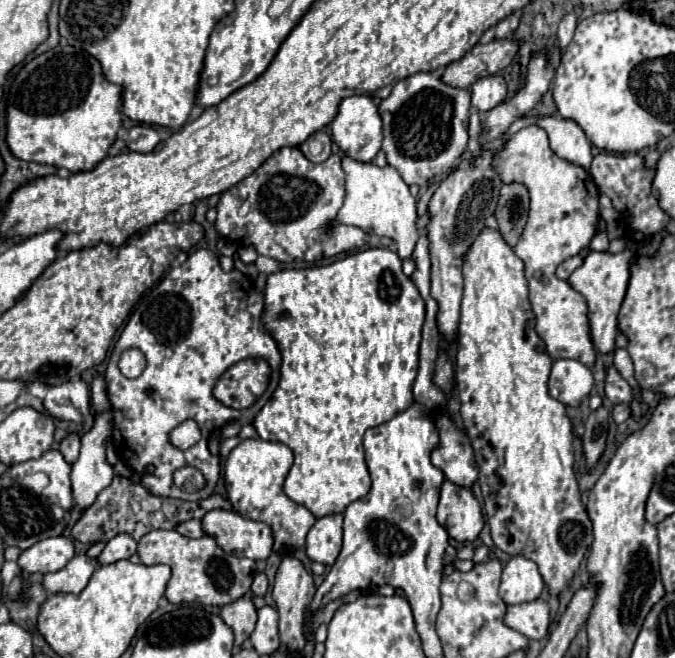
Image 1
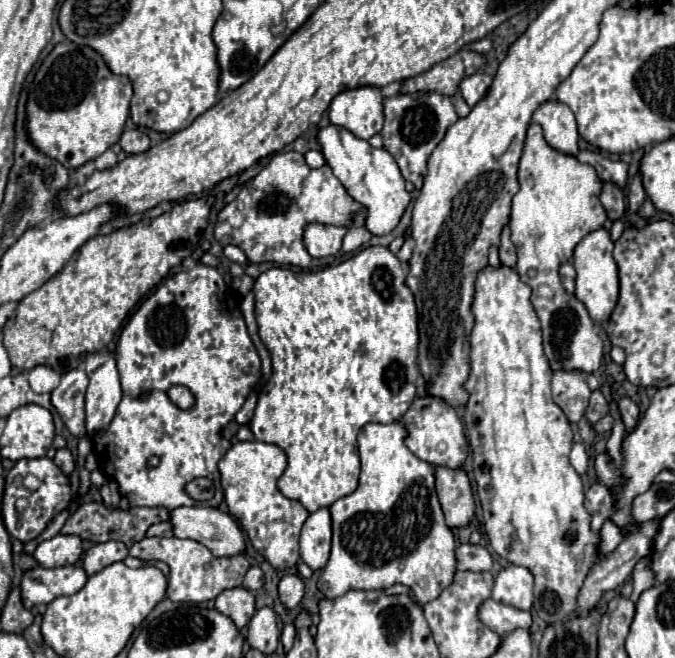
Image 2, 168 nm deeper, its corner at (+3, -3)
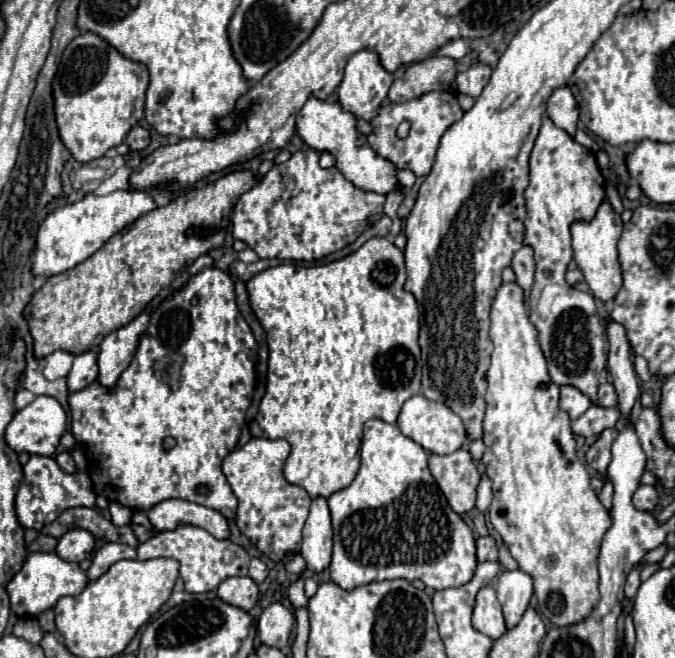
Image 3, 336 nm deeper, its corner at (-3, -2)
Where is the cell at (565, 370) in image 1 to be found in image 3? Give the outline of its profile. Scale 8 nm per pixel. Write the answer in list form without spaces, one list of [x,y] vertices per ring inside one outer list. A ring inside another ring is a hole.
[[[564,385],[560,387],[560,409],[568,413],[570,419],[578,419],[582,413],[586,413],[586,409],[592,405],[592,401],[582,395],[578,389]]]

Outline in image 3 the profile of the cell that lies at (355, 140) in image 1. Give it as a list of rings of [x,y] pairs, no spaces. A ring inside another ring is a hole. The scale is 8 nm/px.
[[[370,49],[358,51],[356,55],[352,55],[348,59],[344,79],[338,87],[338,101],[346,111],[354,113],[356,117],[362,117],[362,119],[370,121],[370,117],[374,117],[374,113],[380,109],[382,101],[386,99],[386,93],[388,93],[392,81],[394,81],[394,75],[380,65],[378,53],[374,53]]]

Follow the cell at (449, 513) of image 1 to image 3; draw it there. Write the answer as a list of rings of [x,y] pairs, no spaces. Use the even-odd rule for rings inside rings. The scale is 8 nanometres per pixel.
[[[466,449],[450,455],[428,455],[428,469],[456,513],[468,513],[476,505],[480,473]]]

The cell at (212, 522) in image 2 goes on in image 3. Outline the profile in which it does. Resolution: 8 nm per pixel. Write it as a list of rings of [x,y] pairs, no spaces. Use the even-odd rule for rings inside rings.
[[[166,499],[156,503],[148,511],[148,519],[158,531],[170,531],[170,529],[176,529],[178,525],[190,523],[206,529],[216,539],[228,539],[230,535],[228,523],[218,511],[198,503],[180,501],[180,499]]]

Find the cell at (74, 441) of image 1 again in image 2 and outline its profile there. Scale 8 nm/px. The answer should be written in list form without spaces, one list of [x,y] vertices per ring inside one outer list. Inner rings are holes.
[[[60,448],[54,456],[54,462],[56,462],[56,466],[60,466],[60,470],[64,474],[70,474],[74,470],[74,456],[68,448]]]

